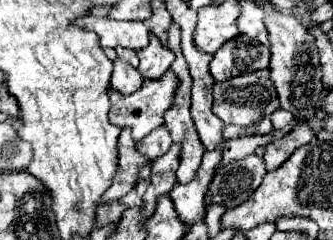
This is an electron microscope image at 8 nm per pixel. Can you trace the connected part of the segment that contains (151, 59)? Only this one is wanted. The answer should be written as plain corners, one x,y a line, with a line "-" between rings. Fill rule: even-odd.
157,36
149,38
149,44
145,48
141,48
139,52
139,72
143,78
149,80
157,80
165,74
165,70
169,70
169,66
173,64
175,56
171,50
163,48
161,42
157,40

